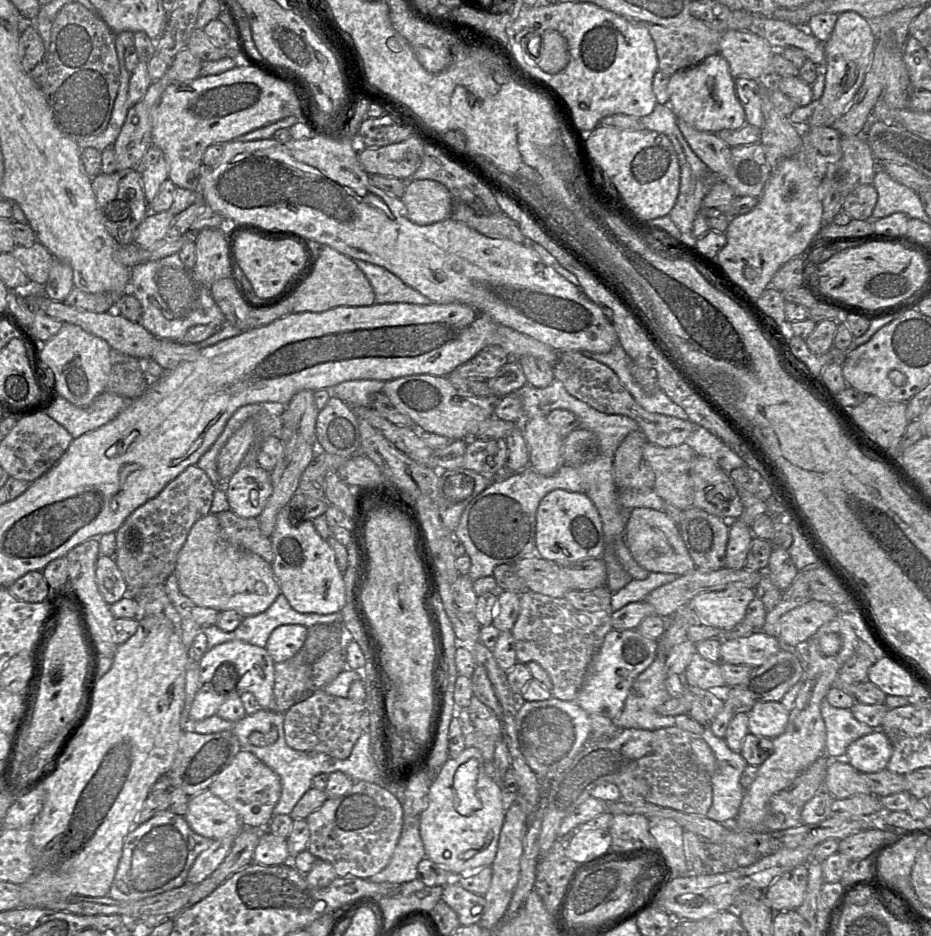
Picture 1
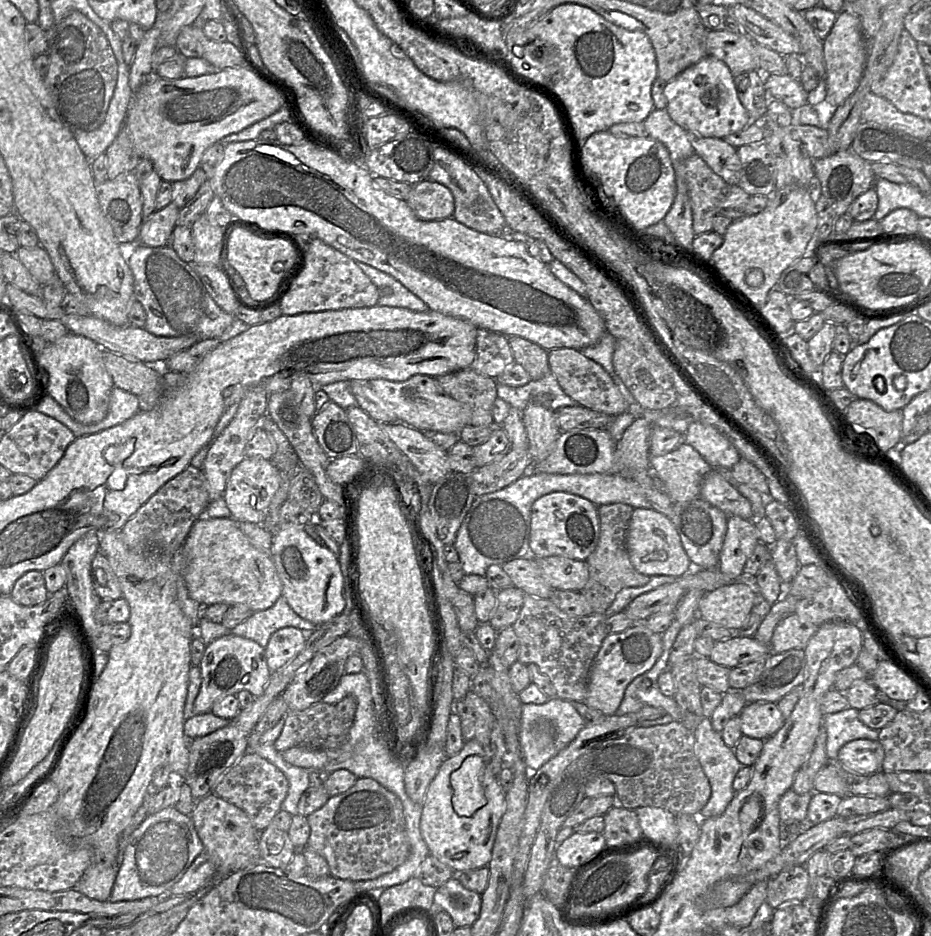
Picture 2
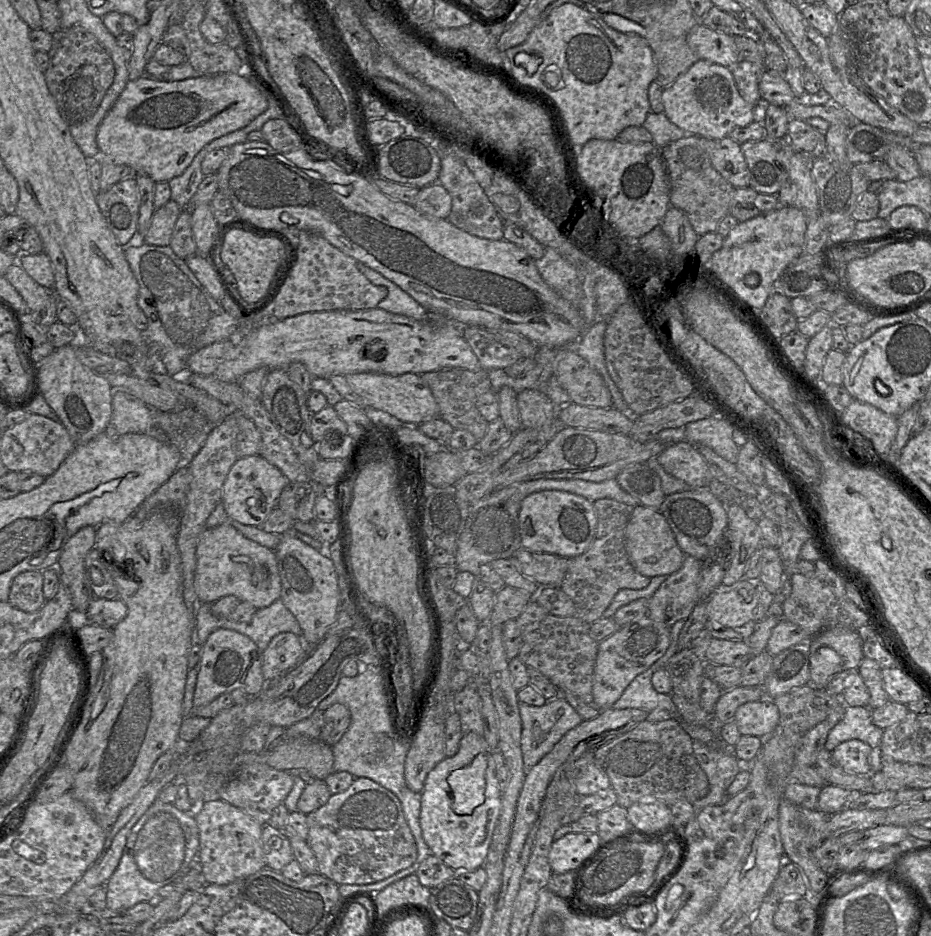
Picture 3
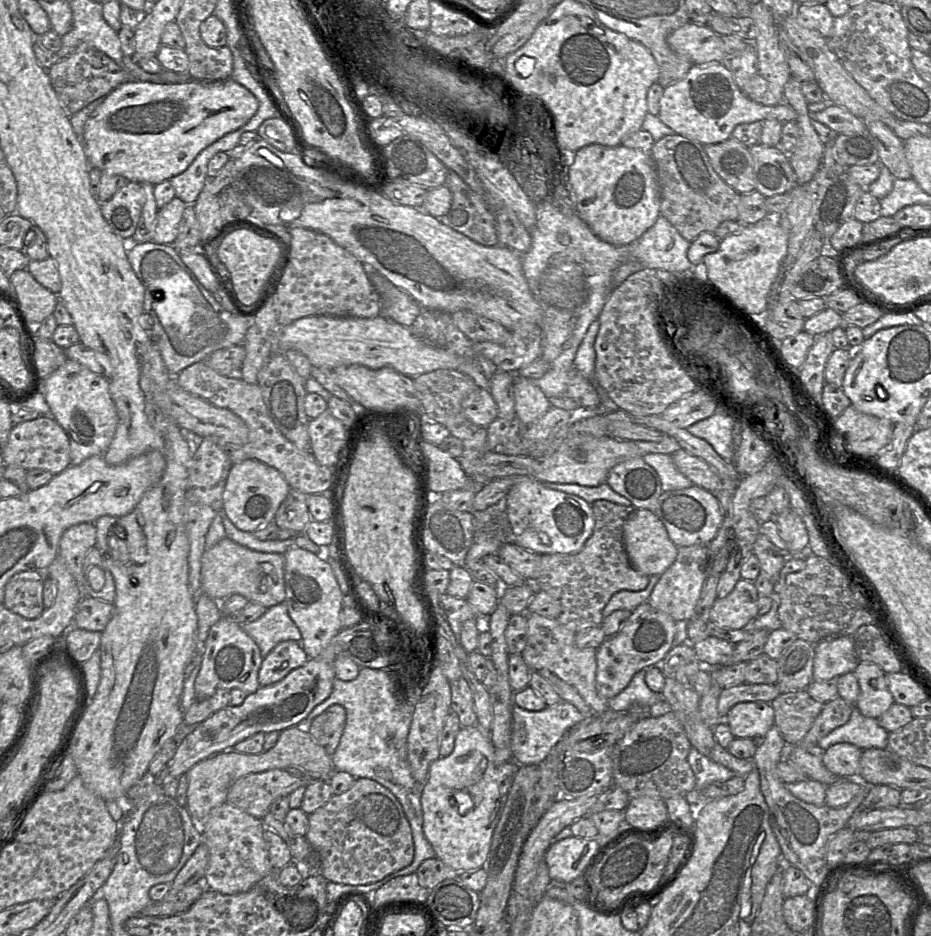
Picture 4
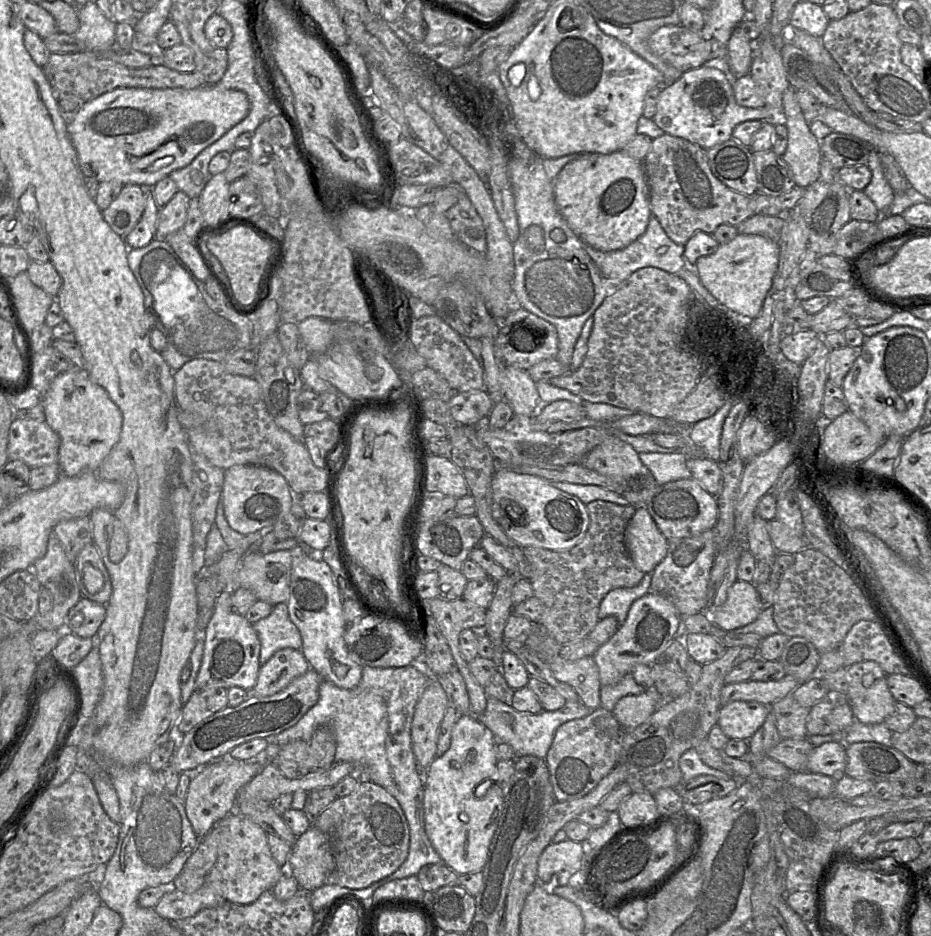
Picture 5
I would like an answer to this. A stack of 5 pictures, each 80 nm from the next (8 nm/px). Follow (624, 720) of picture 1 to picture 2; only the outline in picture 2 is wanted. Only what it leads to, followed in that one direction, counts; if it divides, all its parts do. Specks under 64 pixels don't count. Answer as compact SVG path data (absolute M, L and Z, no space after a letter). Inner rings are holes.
M673 621L669 628L661 634L663 651L654 665L643 674L635 677L626 687L623 699L616 711L617 715L637 712L644 706L663 708L666 712L660 718L654 720L644 720L638 726L650 727L663 725L673 720L682 721L682 711L673 697L664 695L658 686L658 678L662 672L669 669L669 655L673 643L680 632L682 626Z

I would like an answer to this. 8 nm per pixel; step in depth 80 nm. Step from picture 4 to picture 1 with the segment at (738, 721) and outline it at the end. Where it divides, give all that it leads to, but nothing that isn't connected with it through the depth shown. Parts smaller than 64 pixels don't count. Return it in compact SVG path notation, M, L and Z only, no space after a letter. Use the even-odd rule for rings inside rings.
M763 702L748 712L749 733L774 739L786 730L790 712L780 702Z

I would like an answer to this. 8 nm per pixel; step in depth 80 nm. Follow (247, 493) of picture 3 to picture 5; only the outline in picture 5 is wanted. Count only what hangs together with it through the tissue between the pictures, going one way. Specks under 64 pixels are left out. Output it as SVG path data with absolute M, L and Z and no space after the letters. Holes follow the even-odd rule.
M235 465L225 470L222 500L230 527L247 536L273 527L292 506L294 494L286 479L278 472L258 465Z

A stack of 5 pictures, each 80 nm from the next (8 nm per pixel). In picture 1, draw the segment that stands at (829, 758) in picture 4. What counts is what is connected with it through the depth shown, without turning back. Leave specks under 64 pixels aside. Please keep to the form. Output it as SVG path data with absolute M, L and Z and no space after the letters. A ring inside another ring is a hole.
M881 729L862 736L847 748L845 760L861 773L875 773L886 769L892 746Z

